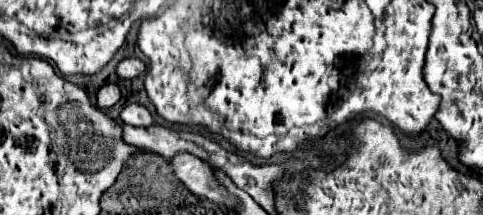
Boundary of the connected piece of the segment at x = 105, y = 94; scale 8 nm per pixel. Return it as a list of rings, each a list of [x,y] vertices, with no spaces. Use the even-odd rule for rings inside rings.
[[[105,84],[97,92],[97,106],[99,108],[111,108],[113,104],[119,102],[119,98],[121,98],[121,92],[119,92],[117,84]]]

